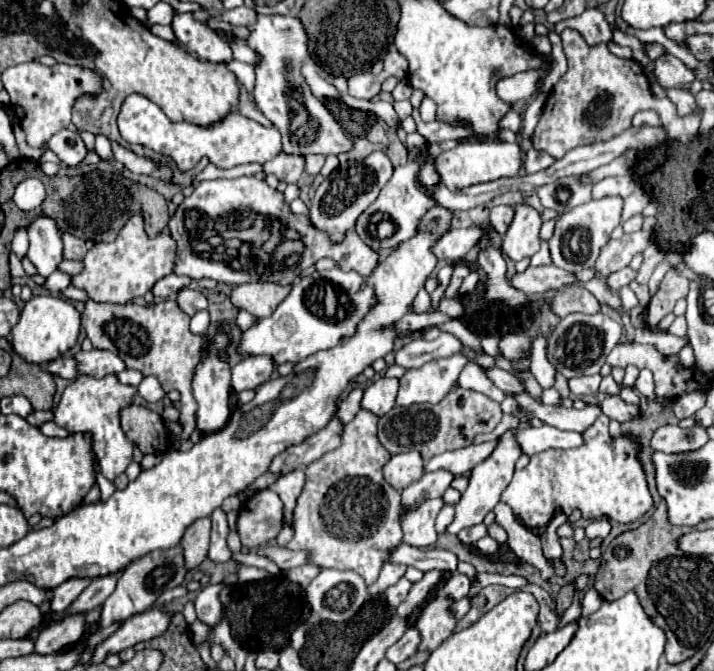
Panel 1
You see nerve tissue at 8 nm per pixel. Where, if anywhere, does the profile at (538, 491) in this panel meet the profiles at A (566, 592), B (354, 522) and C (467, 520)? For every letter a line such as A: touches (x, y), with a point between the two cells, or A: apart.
A: apart
B: apart
C: touches (506, 486)

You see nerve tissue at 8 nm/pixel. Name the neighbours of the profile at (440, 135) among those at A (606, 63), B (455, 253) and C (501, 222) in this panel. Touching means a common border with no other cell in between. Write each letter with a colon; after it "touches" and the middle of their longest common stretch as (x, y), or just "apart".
A: apart
B: apart
C: apart

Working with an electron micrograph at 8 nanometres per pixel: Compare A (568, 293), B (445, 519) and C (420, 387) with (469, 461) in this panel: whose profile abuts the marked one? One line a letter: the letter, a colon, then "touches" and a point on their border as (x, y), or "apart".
A: apart
B: apart
C: apart

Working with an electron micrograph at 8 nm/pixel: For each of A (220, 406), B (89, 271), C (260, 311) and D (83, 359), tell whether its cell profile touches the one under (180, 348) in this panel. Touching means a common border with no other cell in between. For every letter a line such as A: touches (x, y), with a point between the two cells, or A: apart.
A: touches (193, 395)
B: touches (110, 302)
C: apart
D: touches (112, 352)

